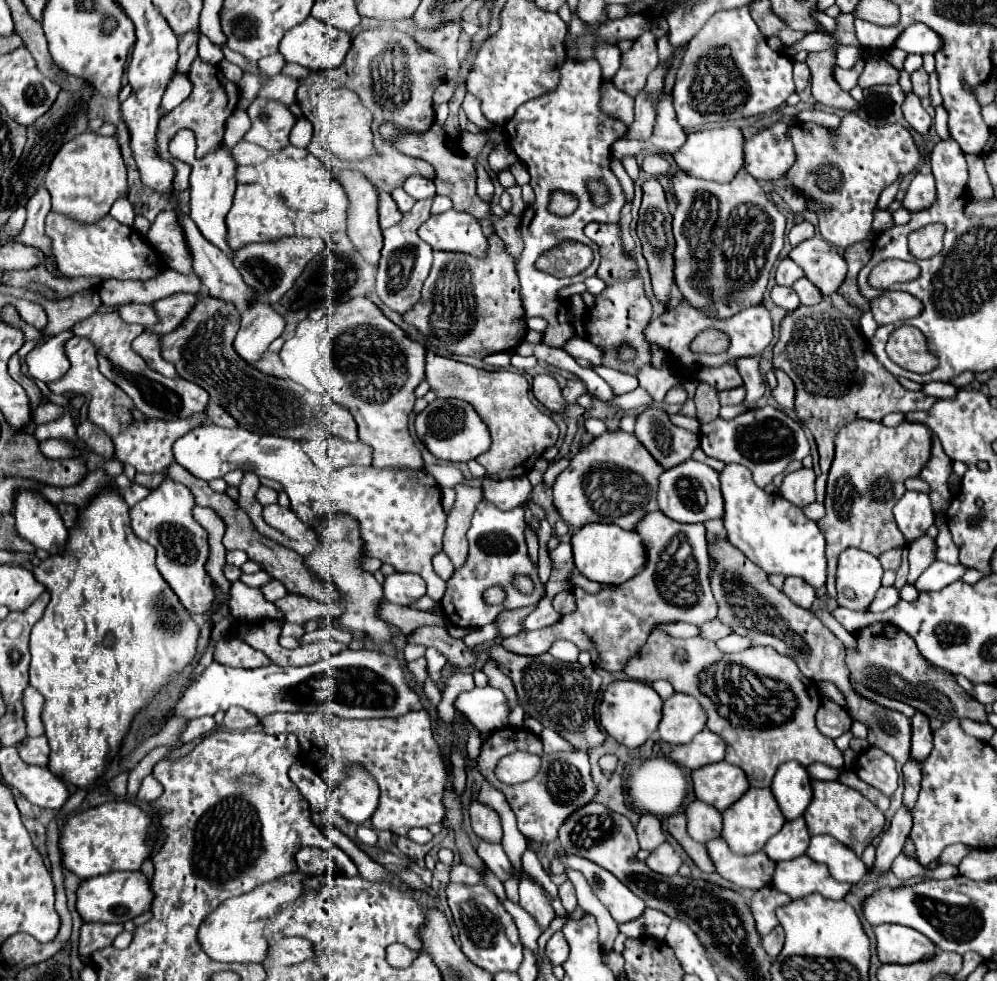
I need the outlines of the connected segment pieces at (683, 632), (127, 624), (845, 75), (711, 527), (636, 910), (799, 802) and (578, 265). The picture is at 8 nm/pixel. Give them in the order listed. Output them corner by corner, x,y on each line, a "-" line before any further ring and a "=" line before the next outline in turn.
672,623
672,625
660,625
660,629
664,629
666,633
670,633
672,637
696,637
700,635
700,627
688,625
688,623
=
116,485
110,487
102,487
90,501
88,505
80,507
78,511
78,521
76,527
72,527
68,531
68,541
64,545
62,553
50,555
48,559
44,559
36,569
34,569
34,577
50,591
50,603
42,615
42,619
34,625
32,629
32,637
30,637
30,653
32,653
32,661
30,661
30,683
44,695
44,709
42,709
42,723
46,729
46,737
50,743
50,763
48,769
62,777
64,781
76,785
76,787
84,787
88,789
104,771
106,763
118,753
120,749
120,741
126,735
132,717
140,711
140,707
144,707
144,703
178,671
182,671
182,667
194,657
196,653
196,639
198,639
198,627
192,621
190,613
182,609
178,597
172,593
172,589
168,589
168,583
160,577
160,571
156,569
156,549
152,545
148,545
146,541
138,539
134,535
134,531
130,529
130,515
128,515
128,505
120,493
120,489
=
858,61
852,69
840,69
840,67
836,67
836,71
834,71
834,77
836,77
836,81
840,83
840,87
844,87
846,91
850,91
852,87
856,87
858,85
858,77
860,77
860,73
862,73
862,61
=
708,519
708,521
704,523
704,527
706,527
706,537
708,537
708,541
712,541
712,539
716,539
716,537
726,537
722,519
=
576,855
566,857
566,865
582,871
588,885
602,901
602,905
610,911
616,923
626,923
642,917
646,903
640,897
636,897
628,887
624,887
610,871
=
796,761
782,763
772,779
772,793
778,801
782,815
788,821
802,817
812,799
812,789
806,769
=
564,241
556,249
543,253
536,268
556,277
572,277
592,263
592,249
578,241

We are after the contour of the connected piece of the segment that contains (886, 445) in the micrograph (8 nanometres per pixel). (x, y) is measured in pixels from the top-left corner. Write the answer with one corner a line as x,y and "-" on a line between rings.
858,419
840,429
836,437
836,457
826,485
826,515
818,521
818,527
826,539
828,597
836,599
836,565
844,549
856,547
878,557
888,549
904,547
904,537
900,537
892,509
904,495
904,481
908,477
916,477
928,457
930,433
920,423
904,421
896,427
886,427
876,421

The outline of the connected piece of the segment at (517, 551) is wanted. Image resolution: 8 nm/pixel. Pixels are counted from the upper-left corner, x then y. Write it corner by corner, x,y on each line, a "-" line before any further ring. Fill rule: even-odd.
486,501
478,503
476,513
472,517
472,527
468,529
468,543
470,543
468,559
446,581
446,591
440,599
444,615
448,617
448,621
452,625
466,627
466,629
468,627
482,627
482,625
492,623
494,617
504,609
532,607
532,605
538,605
546,597
546,587
538,577
538,565
530,559
528,549
526,549
524,527
526,527
526,521
524,521
524,509
522,507
516,507
512,511
500,511
-
516,573
532,577
534,587
536,587
532,595
526,597
510,585
512,575
516,575
-
492,585
500,585
506,593
504,603
494,605
494,607
484,605
484,601
482,601
482,593

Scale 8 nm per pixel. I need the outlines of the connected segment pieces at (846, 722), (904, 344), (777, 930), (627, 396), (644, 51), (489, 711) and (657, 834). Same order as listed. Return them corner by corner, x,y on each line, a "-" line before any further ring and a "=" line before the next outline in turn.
826,701
820,705
820,709
816,713
816,723
818,723
818,729
822,735
836,739
850,729
852,719
844,707
840,707
834,701
=
898,327
890,335
886,351
894,363
912,372
924,374
938,366
938,358
928,351
924,335
916,327
=
776,925
776,927
762,939
762,947
770,953
770,957
776,957
774,953
778,953
782,941
784,941
784,929
782,929
780,925
=
634,389
630,393
624,393
624,395
612,395
612,399
608,401
608,405
614,409
614,411
632,411
632,409
638,409
638,407
646,407
646,405
652,405
652,397
642,389
=
646,31
620,57
622,57
622,65
612,77
612,83
616,85
616,89
628,93
630,97
636,97
644,89
646,77
656,69
660,61
652,33
=
494,687
464,691
454,701
458,713
462,713
480,733
500,729
500,725
508,725
508,705
502,691
=
642,815
640,821
638,821
638,825
636,825
636,833
638,833
640,849
654,851
658,845
664,843
662,823
660,823
660,819
654,817
654,815

